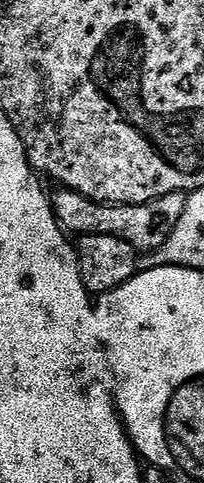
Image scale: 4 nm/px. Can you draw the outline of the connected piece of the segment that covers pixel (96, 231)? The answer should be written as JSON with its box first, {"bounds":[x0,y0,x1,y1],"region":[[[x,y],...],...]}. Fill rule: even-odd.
{"bounds":[51,190,188,254],"region":[[[60,190],[57,193],[57,196],[51,197],[52,210],[60,227],[69,235],[118,237],[142,254],[150,250],[157,251],[168,241],[169,234],[174,230],[174,226],[178,226],[178,218],[182,218],[188,205],[188,196],[183,192],[166,194],[160,200],[137,205],[98,204],[85,199],[77,192]],[[76,200],[80,200],[84,208],[76,208]]]}

